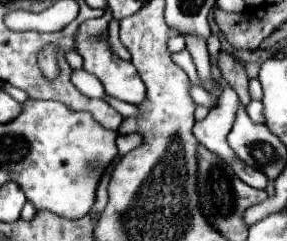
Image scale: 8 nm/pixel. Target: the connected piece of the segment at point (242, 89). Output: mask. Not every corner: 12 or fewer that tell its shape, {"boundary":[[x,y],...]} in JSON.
{"boundary":[[219,53],[223,79],[243,105],[251,101],[249,79],[231,53]]}

